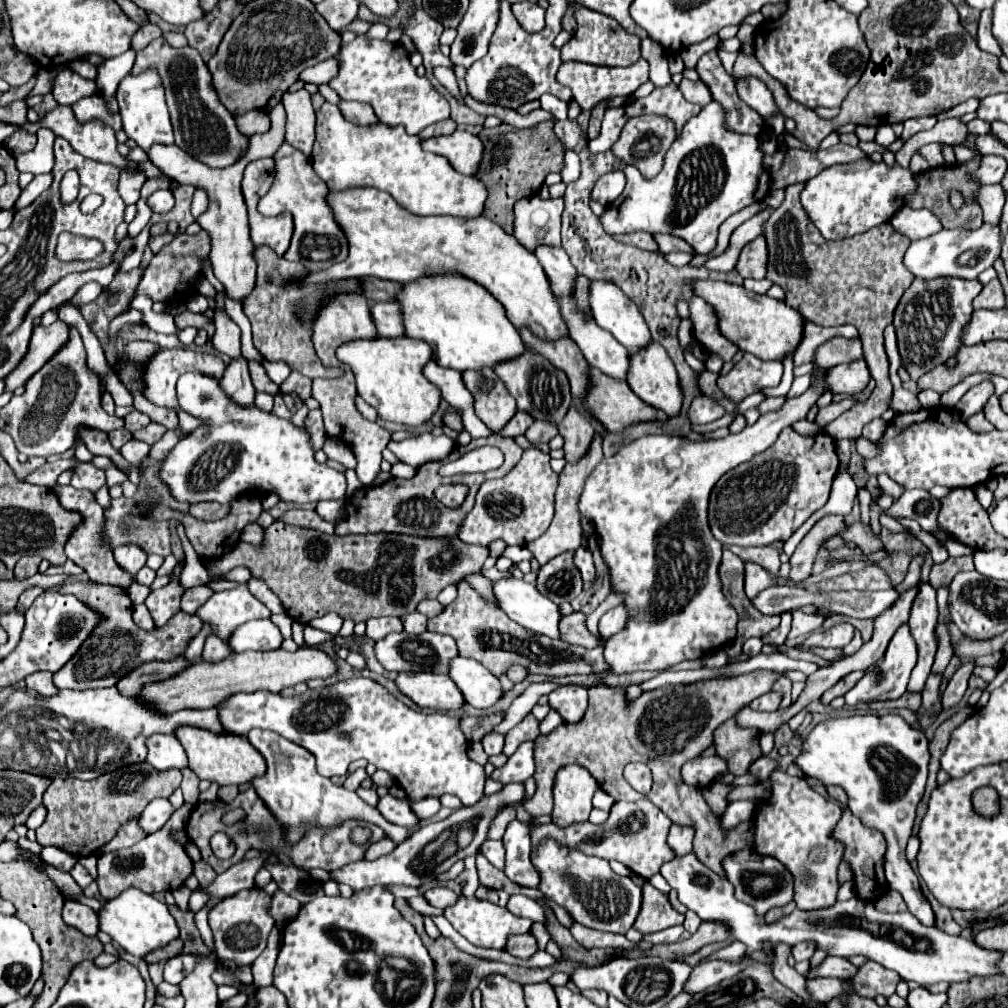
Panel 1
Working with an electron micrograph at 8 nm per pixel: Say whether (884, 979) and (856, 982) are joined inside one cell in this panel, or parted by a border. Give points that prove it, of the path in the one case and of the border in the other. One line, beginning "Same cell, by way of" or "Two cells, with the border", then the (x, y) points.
Same cell, by way of (870, 980)

